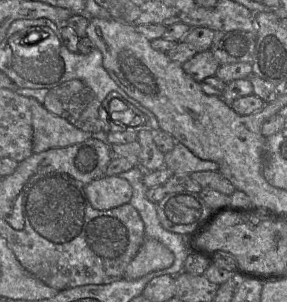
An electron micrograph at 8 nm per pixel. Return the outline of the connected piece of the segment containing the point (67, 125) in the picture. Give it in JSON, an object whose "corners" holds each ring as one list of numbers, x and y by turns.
{"corners":[[36,99,29,100,32,111,33,153,71,146,92,138,92,133,82,131,66,119,51,113]]}

